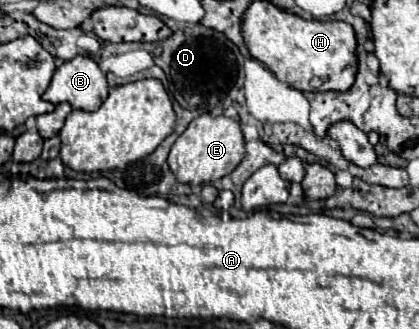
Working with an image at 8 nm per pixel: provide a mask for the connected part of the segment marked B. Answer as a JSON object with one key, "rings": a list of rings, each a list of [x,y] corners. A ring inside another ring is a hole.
{"rings":[[[75,57],[65,61],[53,75],[49,89],[43,93],[45,101],[53,105],[71,103],[73,109],[97,111],[107,99],[109,85],[105,73],[91,57]]]}

